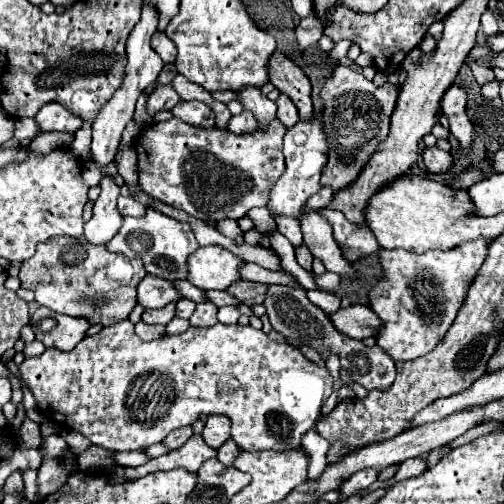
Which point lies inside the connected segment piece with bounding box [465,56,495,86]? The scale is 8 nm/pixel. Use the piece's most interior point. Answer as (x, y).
(483, 75)

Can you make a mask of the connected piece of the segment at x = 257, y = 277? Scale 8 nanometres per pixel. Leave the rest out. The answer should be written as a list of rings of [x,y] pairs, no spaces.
[[[244,263],[240,267],[240,277],[248,279],[248,281],[258,281],[258,283],[284,283],[284,285],[296,285],[296,279],[292,279],[290,275],[284,273],[276,273],[276,271],[268,271],[260,265],[254,263]]]

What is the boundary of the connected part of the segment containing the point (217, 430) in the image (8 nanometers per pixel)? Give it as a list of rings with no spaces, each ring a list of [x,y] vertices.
[[[208,415],[202,437],[210,447],[218,449],[230,437],[230,427],[232,421],[226,415]]]

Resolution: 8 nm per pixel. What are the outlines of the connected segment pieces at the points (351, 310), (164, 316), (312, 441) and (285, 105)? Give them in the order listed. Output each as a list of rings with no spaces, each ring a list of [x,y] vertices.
[[[350,305],[330,315],[330,319],[336,323],[338,331],[356,339],[376,337],[376,333],[382,329],[380,317],[372,311],[370,305]]]
[[[172,301],[172,303],[168,303],[162,309],[146,309],[144,315],[142,315],[142,321],[144,323],[160,323],[160,325],[166,325],[174,317],[174,307],[176,307],[176,303]]]
[[[310,429],[304,437],[302,437],[302,449],[306,451],[306,455],[310,457],[310,465],[308,465],[308,477],[316,479],[316,475],[322,471],[322,467],[326,467],[326,455],[330,449],[330,443],[326,439],[322,439],[314,429]]]
[[[280,95],[276,105],[278,105],[278,119],[280,119],[280,123],[286,129],[294,127],[298,123],[298,109],[296,109],[296,105],[286,95]]]

